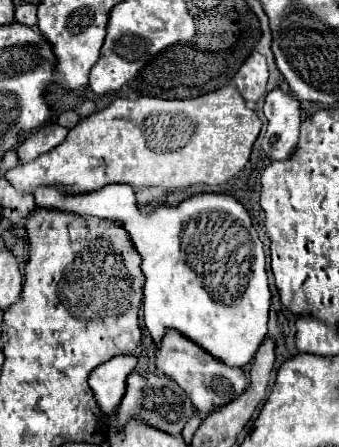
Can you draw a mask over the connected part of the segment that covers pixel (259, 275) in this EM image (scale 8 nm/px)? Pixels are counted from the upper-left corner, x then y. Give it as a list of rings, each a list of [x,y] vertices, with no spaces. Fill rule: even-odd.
[[[105,186],[97,194],[83,194],[81,198],[61,198],[57,190],[37,190],[35,202],[43,208],[59,208],[77,212],[79,216],[97,216],[123,222],[141,256],[141,272],[145,276],[143,318],[155,342],[161,340],[167,328],[175,328],[225,364],[245,366],[255,356],[261,340],[267,334],[271,292],[265,274],[263,244],[253,228],[249,212],[237,198],[229,194],[201,192],[185,198],[177,206],[157,206],[151,214],[139,214],[131,186]]]

